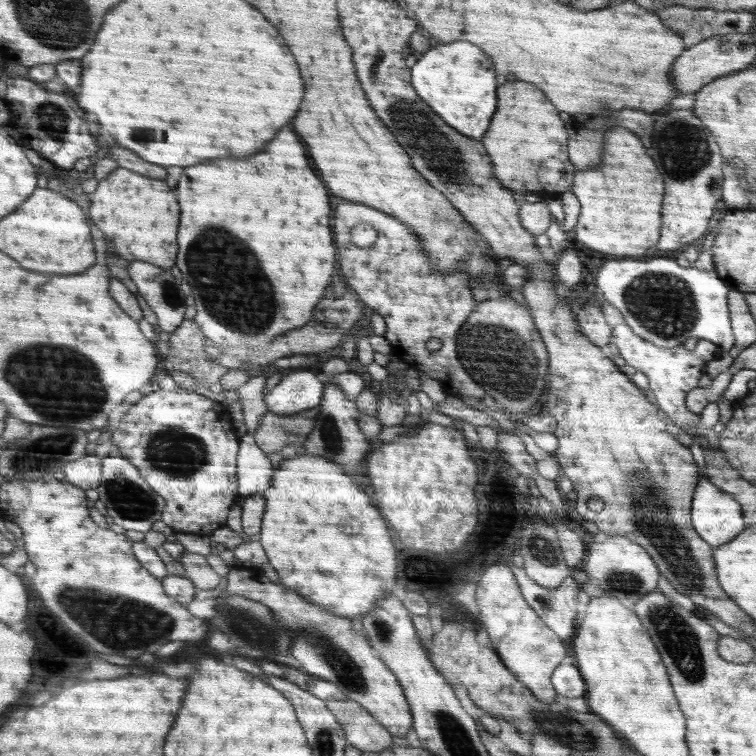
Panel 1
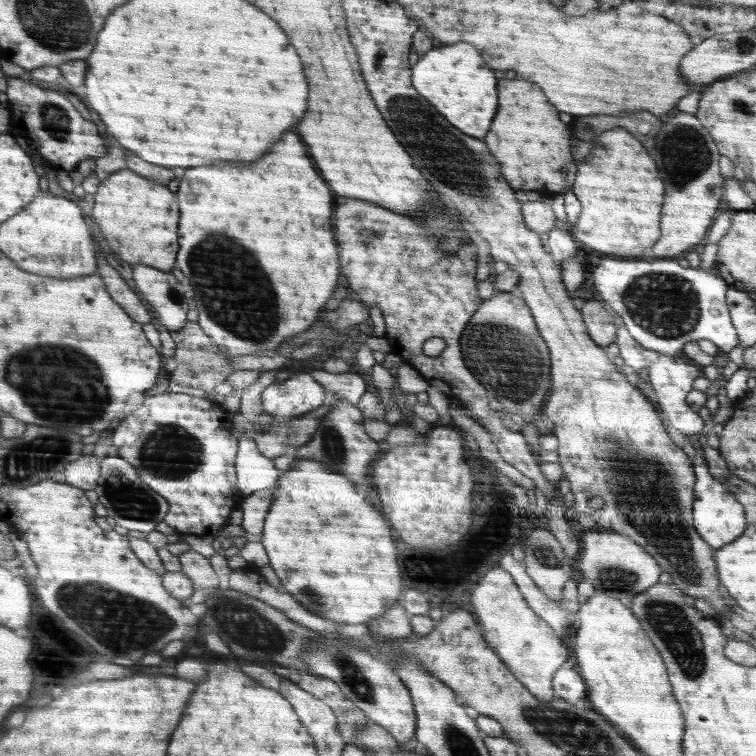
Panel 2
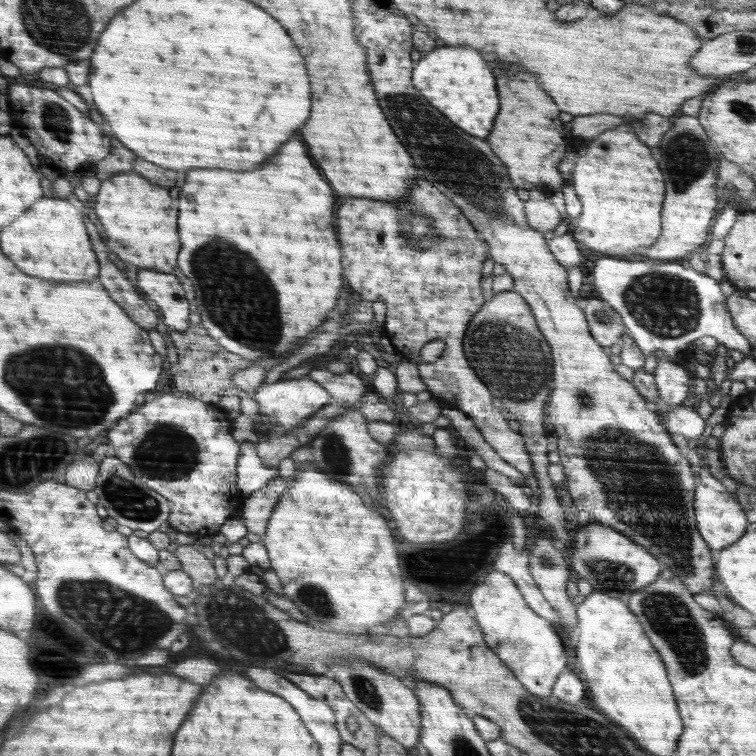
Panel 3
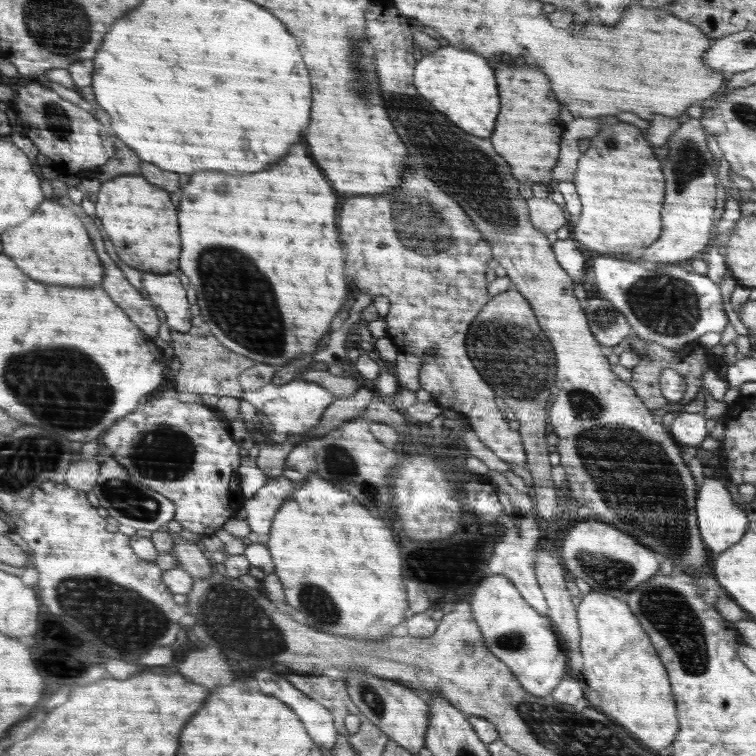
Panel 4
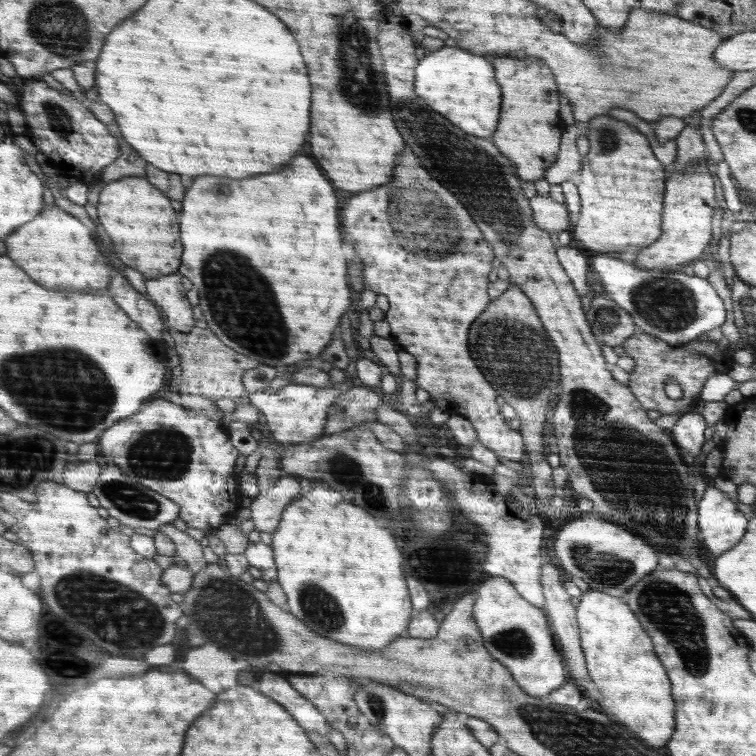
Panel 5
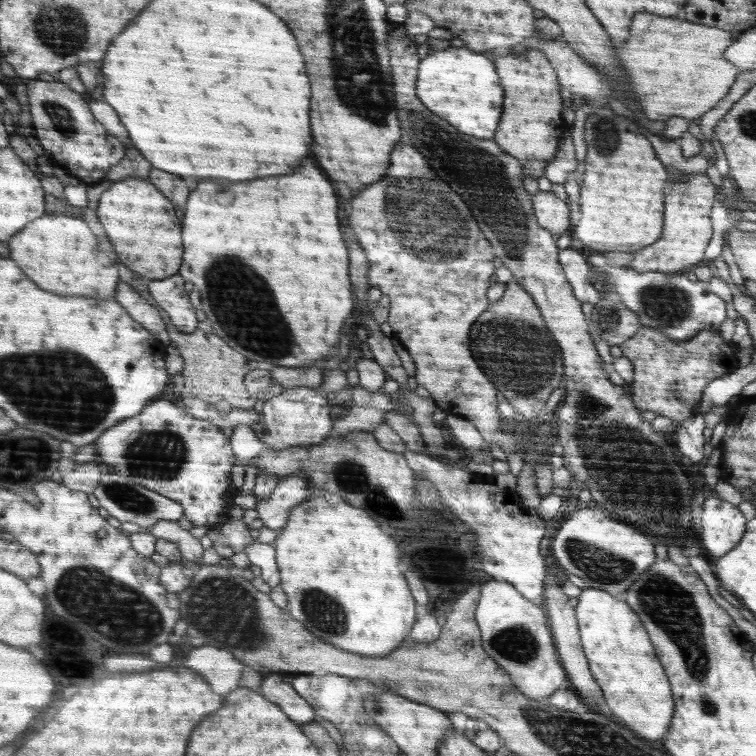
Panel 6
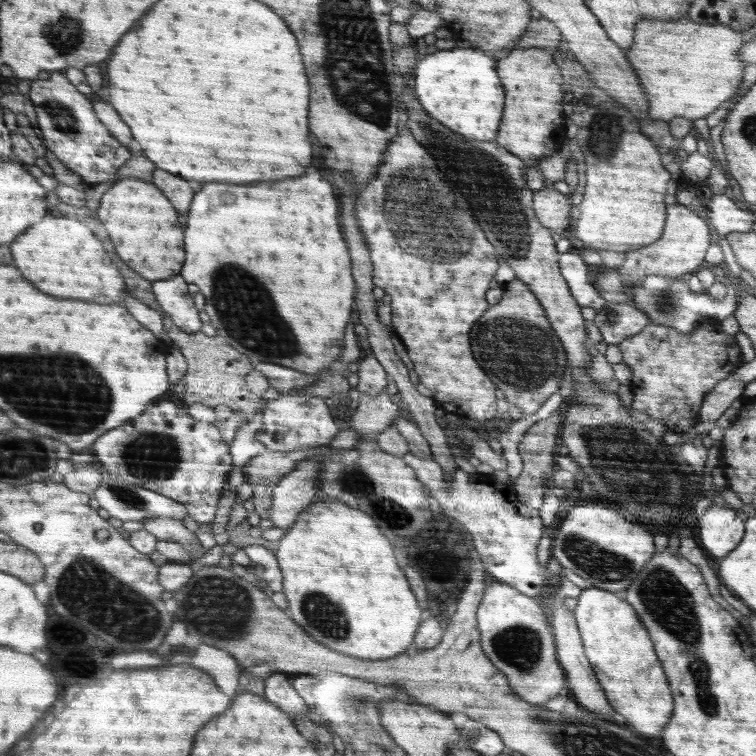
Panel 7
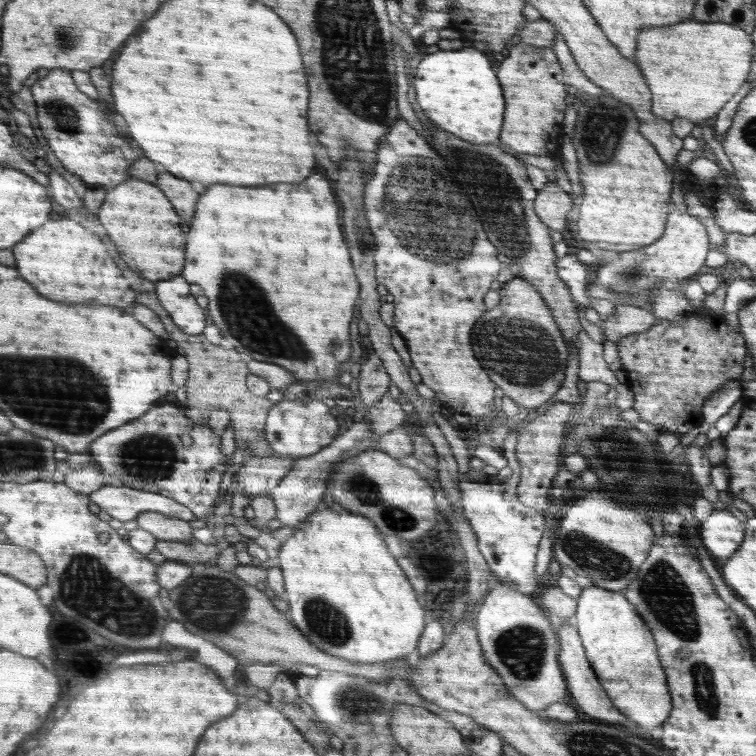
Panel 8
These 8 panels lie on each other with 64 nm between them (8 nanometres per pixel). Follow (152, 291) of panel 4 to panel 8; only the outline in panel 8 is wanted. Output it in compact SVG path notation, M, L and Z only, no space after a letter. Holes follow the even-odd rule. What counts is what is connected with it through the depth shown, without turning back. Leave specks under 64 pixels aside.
M184 276L161 281L157 284L157 291L162 304L188 334L205 332L208 309L198 304L198 298L192 294L192 283Z

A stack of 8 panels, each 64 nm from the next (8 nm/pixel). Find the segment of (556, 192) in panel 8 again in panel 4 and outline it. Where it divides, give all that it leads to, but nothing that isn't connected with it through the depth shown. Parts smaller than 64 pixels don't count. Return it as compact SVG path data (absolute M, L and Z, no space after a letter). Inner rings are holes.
M530 198L528 210L531 213L531 222L539 231L546 234L560 232L560 226L566 224L564 210L560 212L560 206L547 198Z

